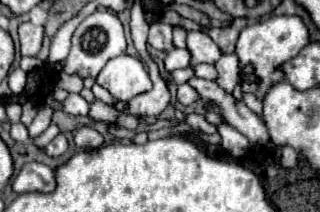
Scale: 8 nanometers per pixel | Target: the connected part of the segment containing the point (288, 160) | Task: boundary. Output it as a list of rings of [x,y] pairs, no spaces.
[[[282,147],[282,151],[280,151],[280,165],[284,169],[296,169],[298,167],[296,151],[292,147]]]

